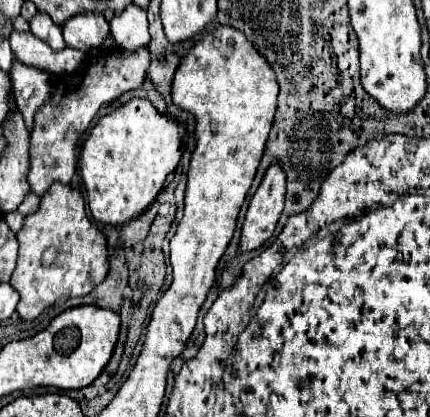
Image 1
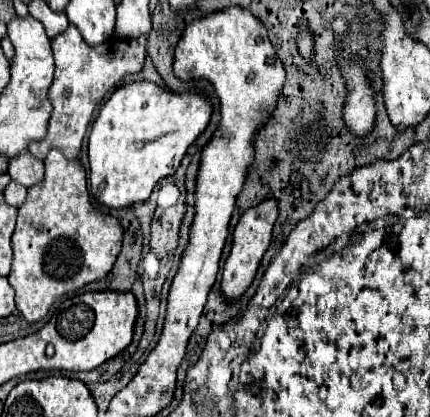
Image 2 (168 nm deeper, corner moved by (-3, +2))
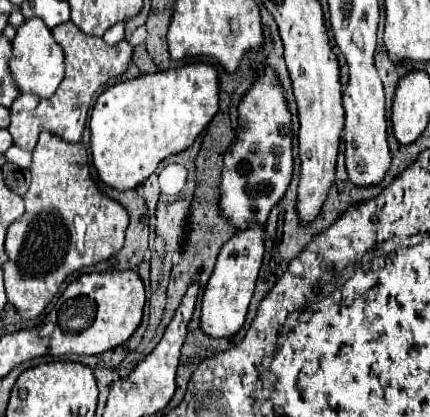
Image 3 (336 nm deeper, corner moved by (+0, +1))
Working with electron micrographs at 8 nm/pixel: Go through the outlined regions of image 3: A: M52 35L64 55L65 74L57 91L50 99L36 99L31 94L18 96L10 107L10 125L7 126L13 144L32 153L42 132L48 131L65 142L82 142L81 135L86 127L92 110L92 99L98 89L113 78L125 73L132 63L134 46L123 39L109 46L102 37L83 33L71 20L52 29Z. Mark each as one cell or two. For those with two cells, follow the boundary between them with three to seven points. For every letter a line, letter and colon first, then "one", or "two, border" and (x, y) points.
A: one

